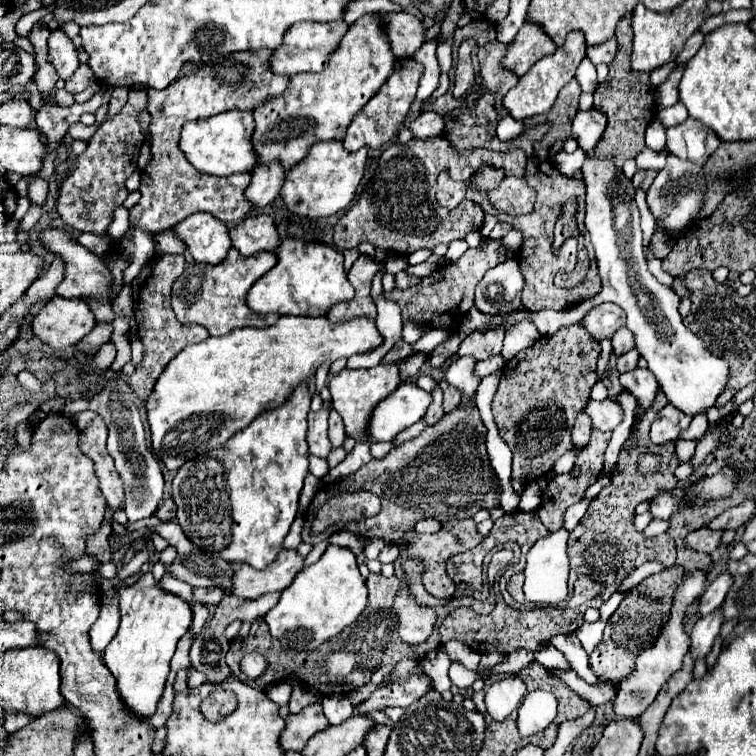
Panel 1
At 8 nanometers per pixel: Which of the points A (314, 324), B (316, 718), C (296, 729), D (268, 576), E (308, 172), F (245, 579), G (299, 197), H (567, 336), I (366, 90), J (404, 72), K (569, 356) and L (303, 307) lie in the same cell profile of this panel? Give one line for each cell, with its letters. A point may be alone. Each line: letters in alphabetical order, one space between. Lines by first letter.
A
B C
D F
E G
H K
I
J
L

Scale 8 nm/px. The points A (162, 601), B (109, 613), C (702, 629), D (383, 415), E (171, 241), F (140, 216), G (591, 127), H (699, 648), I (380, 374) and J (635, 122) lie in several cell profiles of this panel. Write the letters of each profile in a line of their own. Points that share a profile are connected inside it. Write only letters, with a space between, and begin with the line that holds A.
A
B
C H
D
E
F
G
I
J

